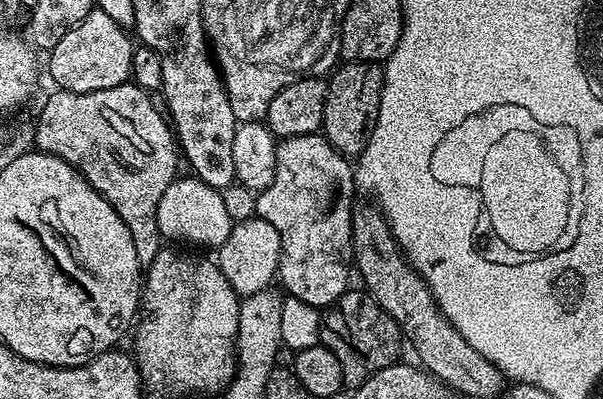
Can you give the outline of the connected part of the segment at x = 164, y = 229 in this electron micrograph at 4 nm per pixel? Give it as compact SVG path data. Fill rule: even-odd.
M192 174L186 176L186 180L173 180L171 186L163 190L163 198L159 198L157 221L161 235L166 241L182 240L185 244L198 244L210 250L221 248L223 242L227 242L227 234L231 234L235 223L223 207L221 193Z

